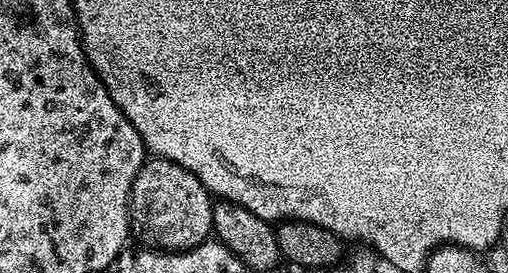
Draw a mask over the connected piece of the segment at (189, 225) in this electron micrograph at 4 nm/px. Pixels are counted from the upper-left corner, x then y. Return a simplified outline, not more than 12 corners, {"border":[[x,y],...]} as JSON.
{"border":[[150,157],[129,225],[146,247],[189,250],[213,234],[209,190]]}

